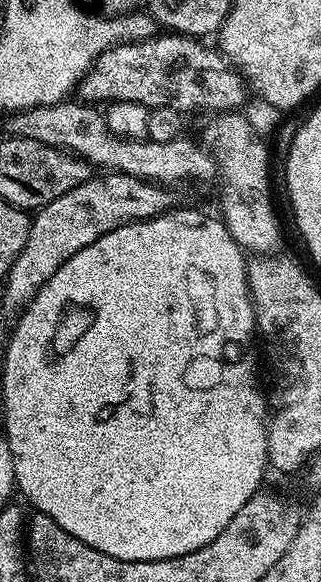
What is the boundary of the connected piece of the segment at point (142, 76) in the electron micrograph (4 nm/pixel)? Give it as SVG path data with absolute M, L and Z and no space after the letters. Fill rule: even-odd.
M161 33L157 35L155 39L147 39L141 43L123 43L121 47L111 47L111 49L106 53L102 53L100 55L100 58L96 60L92 70L84 76L82 80L82 87L83 91L85 90L85 96L83 95L83 98L88 101L96 101L92 99L112 99L111 101L115 101L116 103L127 103L129 105L133 103L140 103L142 106L149 109L153 107L173 107L174 109L178 109L185 113L191 113L195 107L197 107L200 111L212 111L208 113L232 113L237 109L243 108L240 106L247 101L248 91L250 95L249 84L246 82L243 74L241 74L237 68L233 67L231 61L224 54L217 50L215 46L212 46L213 48L207 47L204 43L207 42L201 41L196 37L189 37L179 33Z

